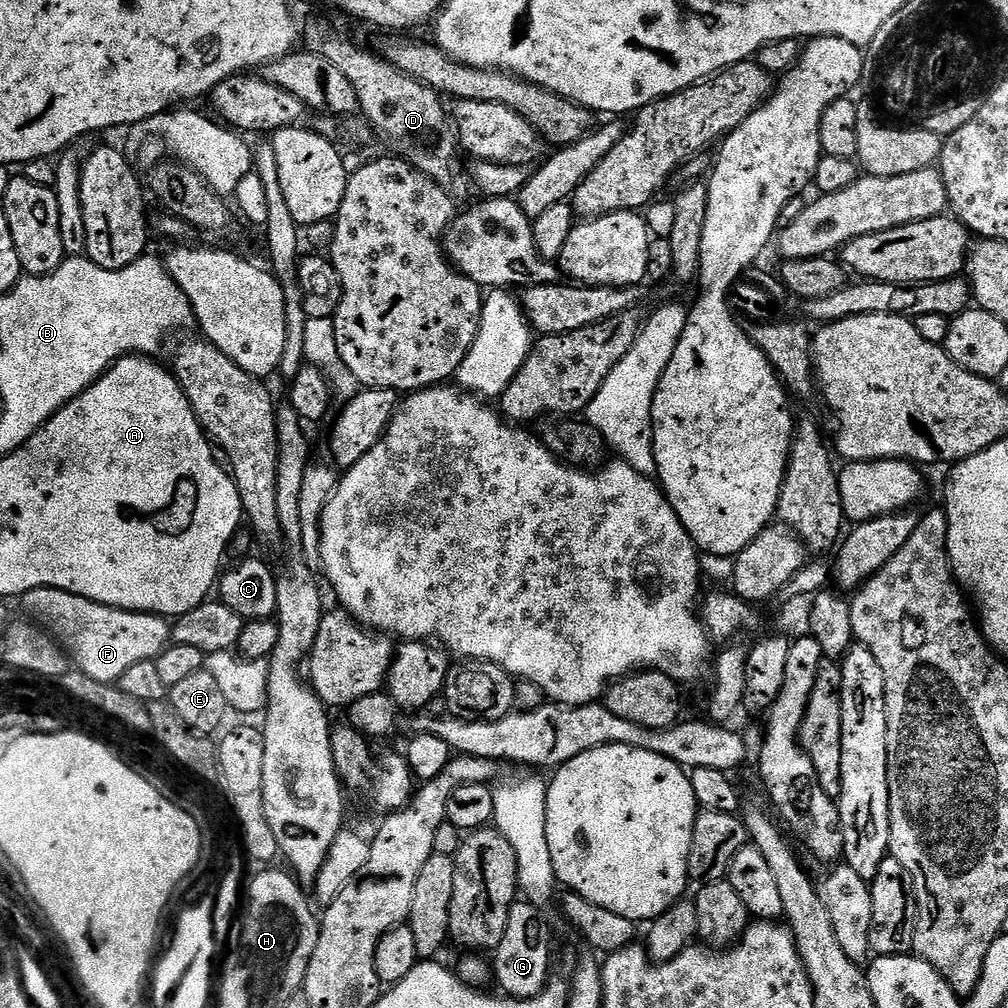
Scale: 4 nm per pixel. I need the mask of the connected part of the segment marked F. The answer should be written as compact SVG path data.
M35 588L34 590L25 592L23 596L19 597L18 604L21 604L21 606L24 607L25 614L29 616L25 617L27 617L33 625L39 626L43 629L43 631L55 637L61 649L66 650L67 655L74 661L75 667L76 664L80 667L77 669L79 669L83 675L87 676L90 680L97 680L100 684L116 684L122 678L122 674L126 674L126 670L130 670L132 666L138 666L138 662L155 660L156 657L159 656L170 643L170 624L165 617L153 616L147 612L126 612L123 608L111 608L105 604L99 604L93 600L87 600L81 596L75 596L74 594L70 594L61 588Z

